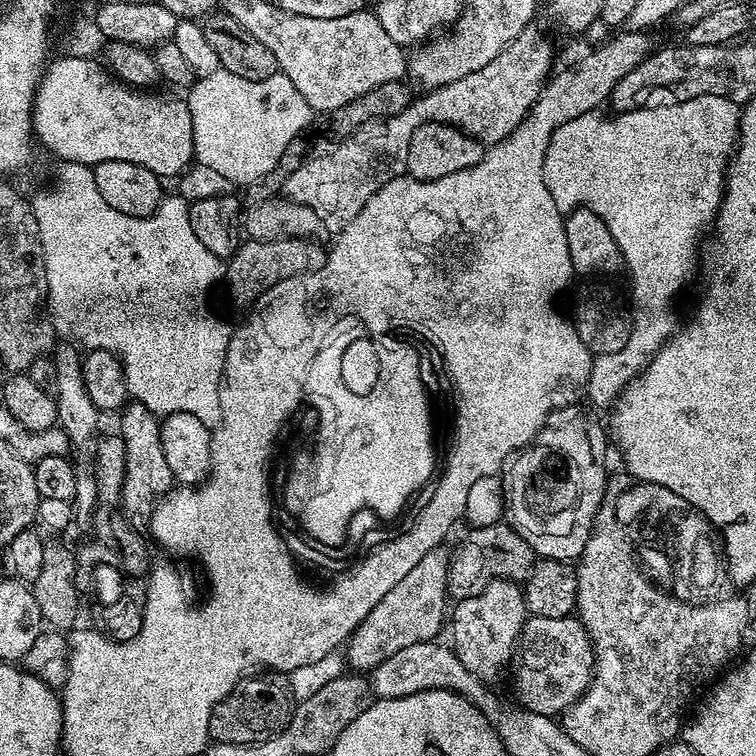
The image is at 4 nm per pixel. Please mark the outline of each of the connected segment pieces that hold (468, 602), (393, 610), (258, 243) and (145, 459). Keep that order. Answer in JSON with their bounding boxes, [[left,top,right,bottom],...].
[[450,580,529,686],[346,546,450,674],[226,238,328,309],[119,402,174,529]]

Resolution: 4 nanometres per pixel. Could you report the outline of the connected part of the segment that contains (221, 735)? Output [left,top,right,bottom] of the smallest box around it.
[208,671,294,744]

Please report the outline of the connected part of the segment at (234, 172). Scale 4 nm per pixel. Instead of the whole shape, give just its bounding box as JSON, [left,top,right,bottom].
[186,69,314,186]

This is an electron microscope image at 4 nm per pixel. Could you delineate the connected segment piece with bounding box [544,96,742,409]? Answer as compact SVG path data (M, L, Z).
M699 96L689 100L679 102L667 102L661 108L645 106L635 108L629 112L616 112L612 116L600 116L599 111L587 112L554 130L548 145L546 146L546 156L544 158L544 181L546 190L550 190L550 198L554 198L554 206L565 214L572 212L575 208L589 208L610 230L614 242L618 246L622 257L623 267L628 268L632 275L632 304L630 303L630 315L632 317L632 333L630 338L626 338L626 346L622 350L614 350L614 354L602 354L596 356L592 361L592 373L588 379L586 389L586 400L589 405L597 404L598 407L607 409L616 403L624 387L639 374L648 361L655 356L656 351L662 347L668 337L676 331L678 319L676 320L676 295L684 288L684 283L692 276L692 271L698 268L698 249L701 247L702 239L700 235L704 232L704 227L711 225L716 219L716 212L720 208L720 199L724 197L724 178L728 171L728 162L732 159L732 153L736 150L736 142L740 138L740 114L741 105L735 104L733 100L727 100L721 96Z

